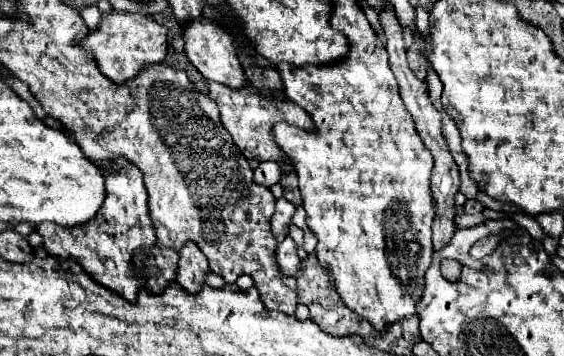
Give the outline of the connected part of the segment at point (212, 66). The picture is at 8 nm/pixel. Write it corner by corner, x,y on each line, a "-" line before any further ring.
200,16
200,18
194,18
192,22
190,20
184,22
182,38
186,40
184,52
186,52
188,60
196,66
196,70
204,78
226,84
230,88
240,88
240,86
246,84
246,76
244,76
244,70
240,66
240,60
238,60
238,54
236,54
236,48
234,48
234,40
226,32
226,28
222,28
220,24
216,24
210,18

